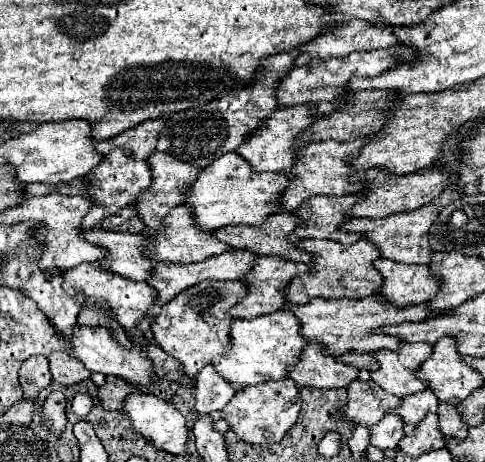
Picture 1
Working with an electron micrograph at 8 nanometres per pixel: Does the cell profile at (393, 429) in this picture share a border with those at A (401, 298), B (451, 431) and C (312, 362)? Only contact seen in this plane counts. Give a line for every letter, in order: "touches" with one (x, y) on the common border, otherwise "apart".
A: apart
B: apart
C: apart

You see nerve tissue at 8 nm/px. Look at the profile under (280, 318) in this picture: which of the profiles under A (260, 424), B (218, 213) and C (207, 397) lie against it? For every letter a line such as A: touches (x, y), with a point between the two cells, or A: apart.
A: touches (261, 382)
B: apart
C: touches (222, 377)

